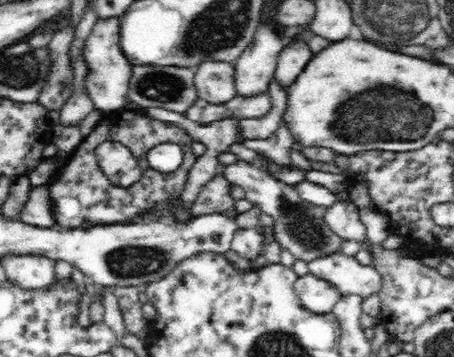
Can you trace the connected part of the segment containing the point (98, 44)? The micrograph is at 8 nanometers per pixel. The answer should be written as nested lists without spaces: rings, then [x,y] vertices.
[[[97,19],[85,39],[83,48],[83,64],[85,76],[83,82],[88,96],[91,98],[95,109],[103,111],[123,110],[131,102],[128,87],[132,76],[133,67],[129,65],[126,55],[119,46],[118,19]]]

